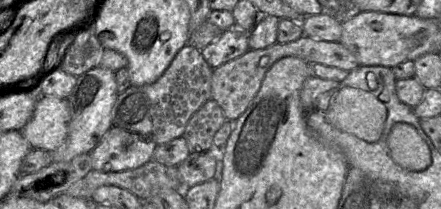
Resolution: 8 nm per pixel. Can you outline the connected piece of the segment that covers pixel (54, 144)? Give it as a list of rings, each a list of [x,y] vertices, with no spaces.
[[[40,96],[32,117],[20,131],[32,149],[54,151],[66,139],[69,122],[67,99]]]

